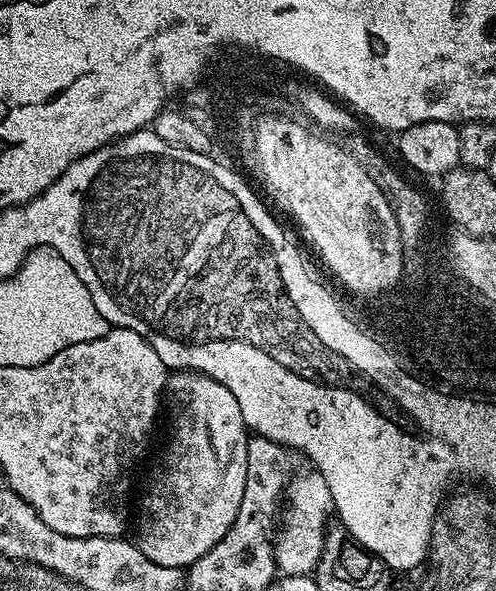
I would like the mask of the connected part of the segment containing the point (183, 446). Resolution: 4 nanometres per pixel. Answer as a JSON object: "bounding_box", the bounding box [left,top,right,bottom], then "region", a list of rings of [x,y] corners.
{"bounding_box":[135,371,251,570],"region":[[[196,371],[170,372],[167,377],[163,401],[167,406],[167,413],[169,409],[169,442],[166,443],[165,450],[162,451],[161,458],[158,459],[157,466],[153,469],[149,490],[141,497],[141,514],[138,517],[136,514],[135,517],[135,525],[137,521],[135,543],[143,551],[143,555],[147,555],[147,559],[151,559],[151,563],[184,570],[186,567],[194,565],[203,555],[207,555],[207,551],[211,551],[211,547],[215,547],[215,543],[219,543],[219,539],[223,539],[223,535],[227,535],[231,523],[235,523],[235,519],[239,515],[239,503],[243,503],[243,487],[247,487],[247,447],[251,430],[245,424],[243,411],[239,411],[239,403],[235,400],[235,395],[231,395],[231,391],[227,387],[223,387],[223,383],[211,379],[206,373]]]}

